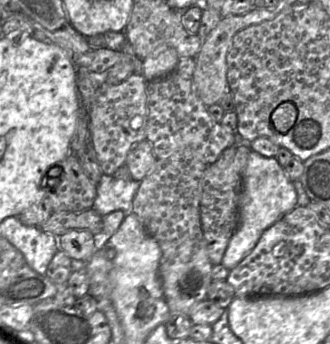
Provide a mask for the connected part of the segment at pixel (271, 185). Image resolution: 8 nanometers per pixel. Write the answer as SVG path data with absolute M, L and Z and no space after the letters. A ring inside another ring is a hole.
M250 150L239 199L239 226L229 241L221 263L228 270L236 267L253 250L263 232L296 206L294 184L277 158L264 157Z

